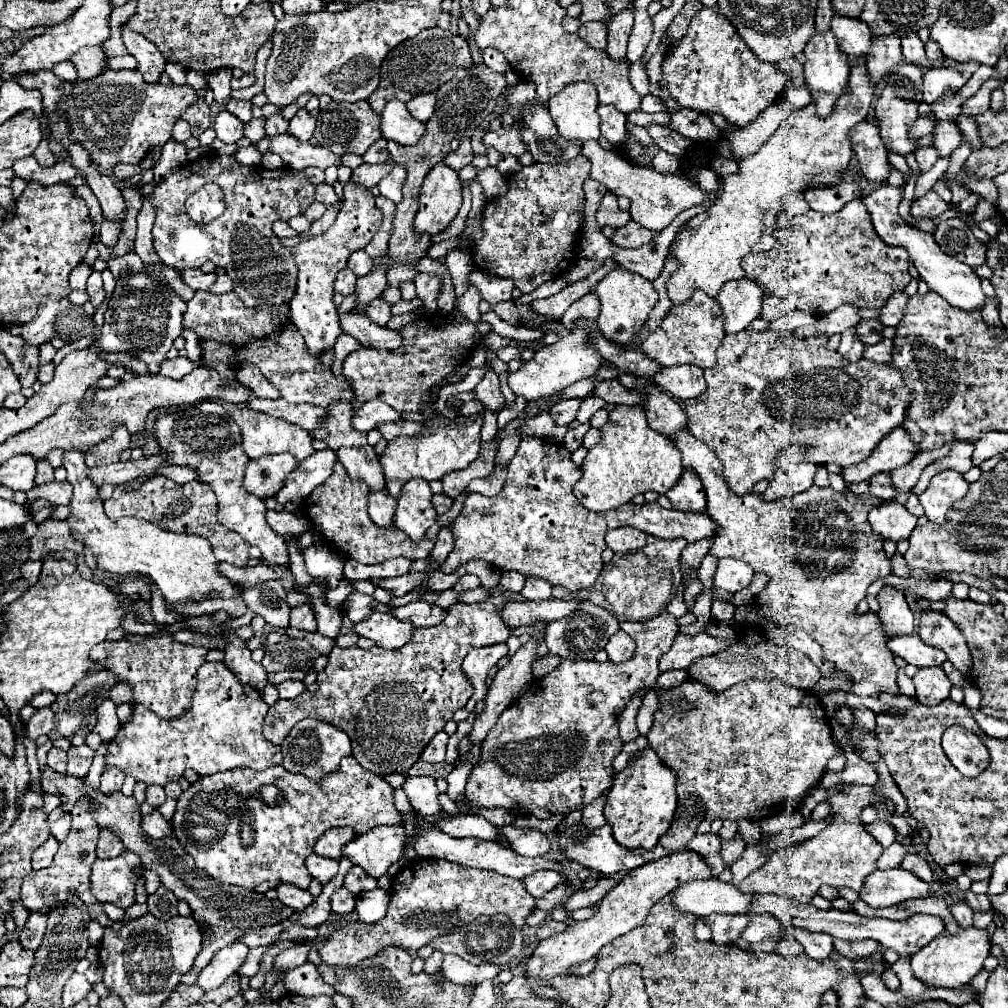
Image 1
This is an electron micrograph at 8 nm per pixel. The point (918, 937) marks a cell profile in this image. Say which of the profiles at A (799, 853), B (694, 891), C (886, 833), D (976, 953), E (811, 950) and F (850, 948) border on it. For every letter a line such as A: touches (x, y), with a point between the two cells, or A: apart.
A: touches (784, 896)
B: touches (751, 904)
C: apart
D: touches (927, 944)
E: touches (810, 931)
F: touches (857, 939)

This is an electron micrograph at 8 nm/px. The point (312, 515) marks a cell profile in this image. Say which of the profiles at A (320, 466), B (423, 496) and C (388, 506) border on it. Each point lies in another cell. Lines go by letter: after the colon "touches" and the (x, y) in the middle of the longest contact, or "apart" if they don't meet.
A: touches (319, 485)
B: touches (409, 536)
C: touches (371, 518)

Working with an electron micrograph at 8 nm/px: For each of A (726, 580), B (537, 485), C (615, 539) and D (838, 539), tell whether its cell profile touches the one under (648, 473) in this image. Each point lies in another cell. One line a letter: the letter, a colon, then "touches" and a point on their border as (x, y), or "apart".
A: apart
B: touches (583, 504)
C: apart
D: touches (680, 453)

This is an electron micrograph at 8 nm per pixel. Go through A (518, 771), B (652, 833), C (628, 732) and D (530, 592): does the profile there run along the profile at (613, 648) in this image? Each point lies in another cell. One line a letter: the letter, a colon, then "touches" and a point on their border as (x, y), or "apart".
A: touches (634, 652)
B: apart
C: apart
D: apart

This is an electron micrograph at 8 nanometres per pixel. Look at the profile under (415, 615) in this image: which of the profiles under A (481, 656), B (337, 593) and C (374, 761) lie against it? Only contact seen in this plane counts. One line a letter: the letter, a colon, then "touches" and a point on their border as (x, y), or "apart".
A: apart
B: apart
C: touches (434, 624)

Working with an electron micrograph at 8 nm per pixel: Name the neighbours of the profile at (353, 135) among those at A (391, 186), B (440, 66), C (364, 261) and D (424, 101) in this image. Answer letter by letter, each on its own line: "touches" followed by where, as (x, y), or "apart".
A: apart
B: touches (371, 107)
C: apart
D: apart

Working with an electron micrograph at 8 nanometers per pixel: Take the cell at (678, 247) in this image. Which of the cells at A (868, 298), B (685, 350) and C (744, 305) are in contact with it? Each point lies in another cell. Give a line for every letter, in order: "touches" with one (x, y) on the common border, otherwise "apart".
A: touches (772, 246)
B: touches (691, 297)
C: touches (725, 282)

